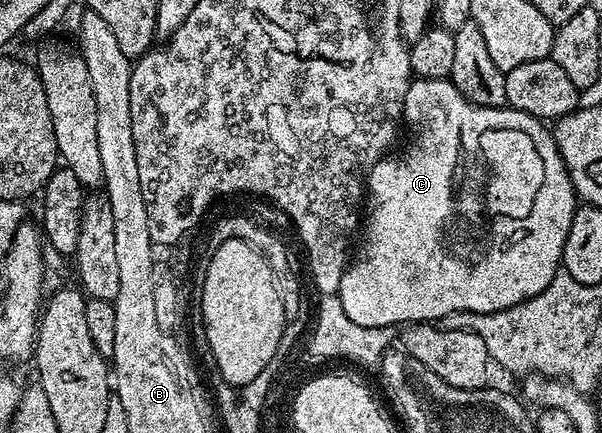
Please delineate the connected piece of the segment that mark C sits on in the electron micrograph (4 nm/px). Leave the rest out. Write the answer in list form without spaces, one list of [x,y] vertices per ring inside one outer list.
[[[412,79],[405,94],[402,123],[405,125],[405,132],[411,135],[407,149],[404,152],[396,151],[394,154],[382,156],[367,173],[365,192],[369,197],[369,204],[371,200],[371,213],[368,216],[366,213],[365,216],[365,227],[362,229],[363,245],[359,248],[359,257],[356,260],[354,257],[343,271],[337,293],[345,314],[358,326],[363,327],[406,326],[420,322],[438,322],[443,315],[453,311],[492,314],[493,311],[505,310],[541,294],[553,280],[555,272],[561,268],[565,238],[569,234],[569,226],[573,222],[577,207],[575,187],[569,178],[559,147],[555,144],[552,129],[535,116],[510,106],[477,108],[463,97],[461,90],[457,90],[457,86],[453,86],[450,79]]]

